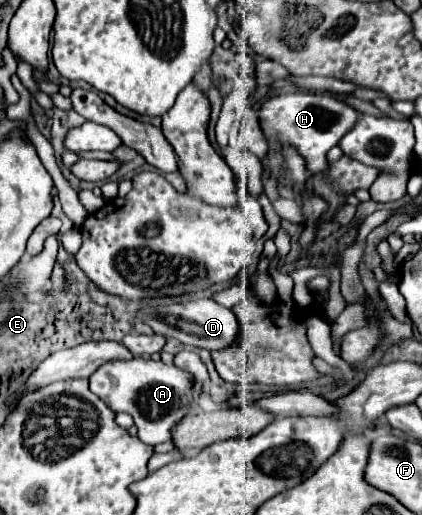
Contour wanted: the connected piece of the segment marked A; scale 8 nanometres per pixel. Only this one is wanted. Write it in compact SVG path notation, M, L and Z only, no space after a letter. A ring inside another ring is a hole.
M143 357L103 363L97 373L89 377L89 389L99 395L99 399L113 413L127 411L141 431L141 441L151 447L169 441L171 429L177 425L177 421L197 407L197 393L191 389L187 373L181 373L181 369L177 369L175 365L165 365L161 361Z

